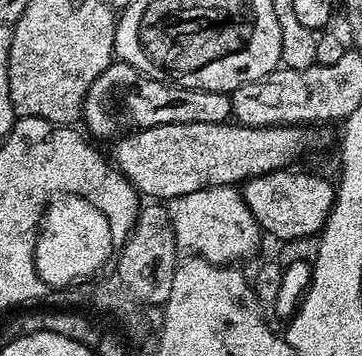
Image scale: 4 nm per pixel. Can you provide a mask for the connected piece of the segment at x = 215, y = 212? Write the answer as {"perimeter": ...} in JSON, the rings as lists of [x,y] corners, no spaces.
{"perimeter":[[[208,185],[205,189],[191,191],[191,195],[172,198],[167,208],[178,250],[202,257],[213,265],[229,267],[241,263],[237,261],[251,256],[263,238],[261,224],[237,185]]]}

